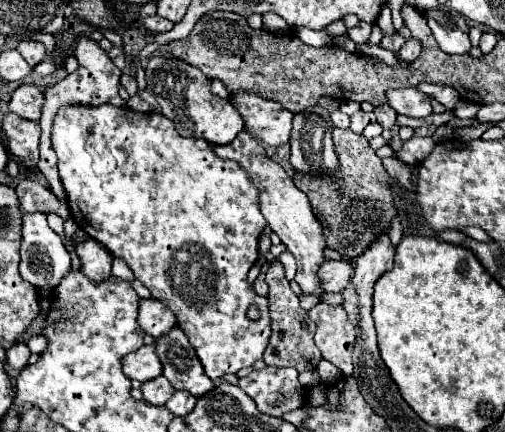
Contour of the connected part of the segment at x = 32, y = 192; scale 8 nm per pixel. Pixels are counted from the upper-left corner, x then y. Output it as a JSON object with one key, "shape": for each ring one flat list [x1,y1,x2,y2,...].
{"shape":[[22,179,16,185,16,193,18,193,18,199,20,199,22,215,40,211,40,213,56,213,62,219,70,217,70,209,62,207,62,203,56,199,56,195,52,191,34,183,32,179]]}

